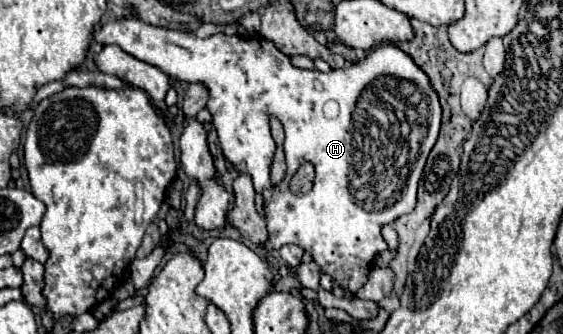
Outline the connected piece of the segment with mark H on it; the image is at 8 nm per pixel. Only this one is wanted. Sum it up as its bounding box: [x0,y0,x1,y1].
[93,17,439,293]

